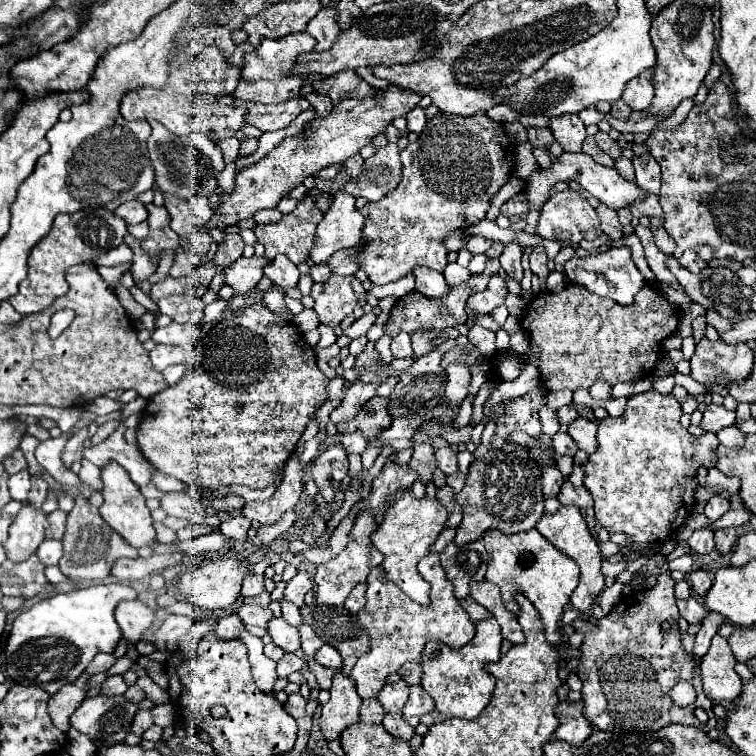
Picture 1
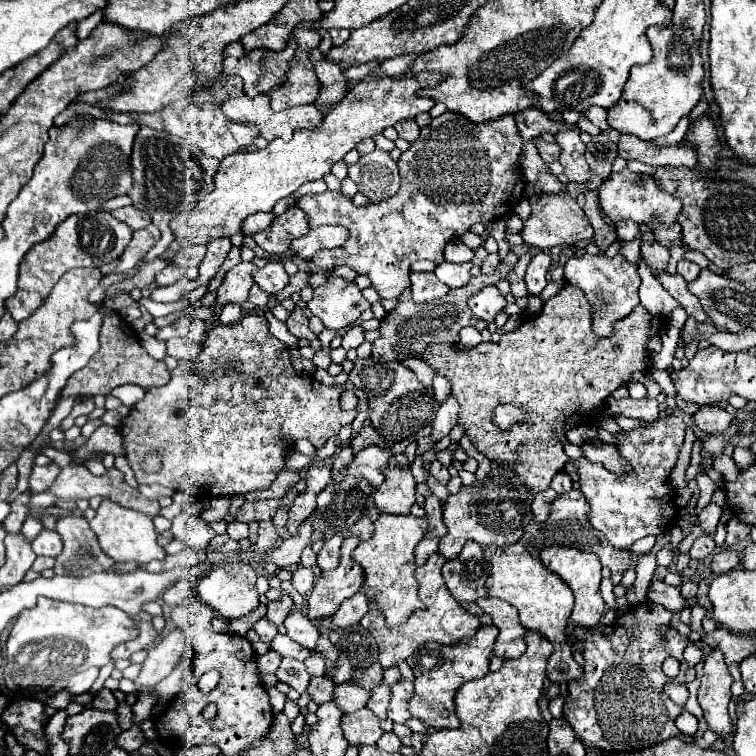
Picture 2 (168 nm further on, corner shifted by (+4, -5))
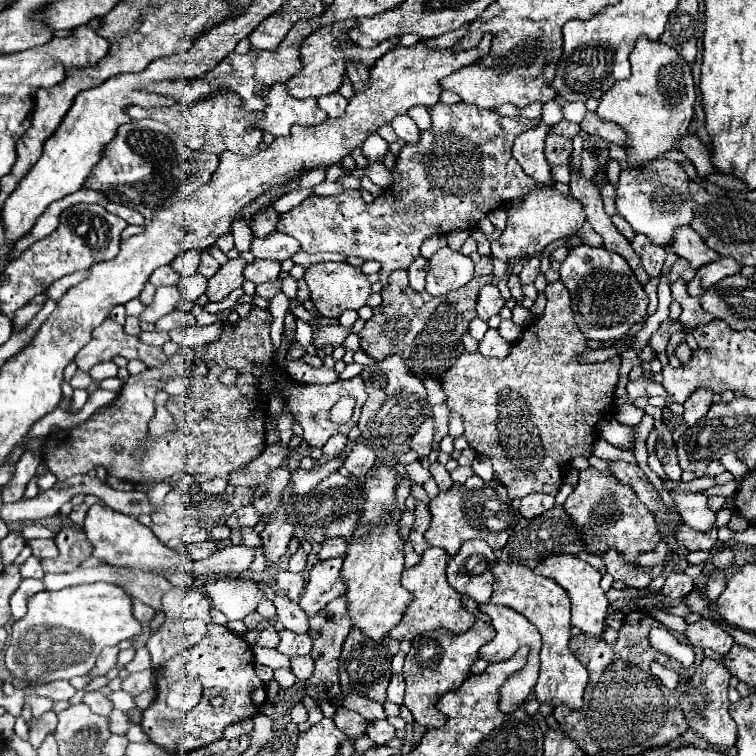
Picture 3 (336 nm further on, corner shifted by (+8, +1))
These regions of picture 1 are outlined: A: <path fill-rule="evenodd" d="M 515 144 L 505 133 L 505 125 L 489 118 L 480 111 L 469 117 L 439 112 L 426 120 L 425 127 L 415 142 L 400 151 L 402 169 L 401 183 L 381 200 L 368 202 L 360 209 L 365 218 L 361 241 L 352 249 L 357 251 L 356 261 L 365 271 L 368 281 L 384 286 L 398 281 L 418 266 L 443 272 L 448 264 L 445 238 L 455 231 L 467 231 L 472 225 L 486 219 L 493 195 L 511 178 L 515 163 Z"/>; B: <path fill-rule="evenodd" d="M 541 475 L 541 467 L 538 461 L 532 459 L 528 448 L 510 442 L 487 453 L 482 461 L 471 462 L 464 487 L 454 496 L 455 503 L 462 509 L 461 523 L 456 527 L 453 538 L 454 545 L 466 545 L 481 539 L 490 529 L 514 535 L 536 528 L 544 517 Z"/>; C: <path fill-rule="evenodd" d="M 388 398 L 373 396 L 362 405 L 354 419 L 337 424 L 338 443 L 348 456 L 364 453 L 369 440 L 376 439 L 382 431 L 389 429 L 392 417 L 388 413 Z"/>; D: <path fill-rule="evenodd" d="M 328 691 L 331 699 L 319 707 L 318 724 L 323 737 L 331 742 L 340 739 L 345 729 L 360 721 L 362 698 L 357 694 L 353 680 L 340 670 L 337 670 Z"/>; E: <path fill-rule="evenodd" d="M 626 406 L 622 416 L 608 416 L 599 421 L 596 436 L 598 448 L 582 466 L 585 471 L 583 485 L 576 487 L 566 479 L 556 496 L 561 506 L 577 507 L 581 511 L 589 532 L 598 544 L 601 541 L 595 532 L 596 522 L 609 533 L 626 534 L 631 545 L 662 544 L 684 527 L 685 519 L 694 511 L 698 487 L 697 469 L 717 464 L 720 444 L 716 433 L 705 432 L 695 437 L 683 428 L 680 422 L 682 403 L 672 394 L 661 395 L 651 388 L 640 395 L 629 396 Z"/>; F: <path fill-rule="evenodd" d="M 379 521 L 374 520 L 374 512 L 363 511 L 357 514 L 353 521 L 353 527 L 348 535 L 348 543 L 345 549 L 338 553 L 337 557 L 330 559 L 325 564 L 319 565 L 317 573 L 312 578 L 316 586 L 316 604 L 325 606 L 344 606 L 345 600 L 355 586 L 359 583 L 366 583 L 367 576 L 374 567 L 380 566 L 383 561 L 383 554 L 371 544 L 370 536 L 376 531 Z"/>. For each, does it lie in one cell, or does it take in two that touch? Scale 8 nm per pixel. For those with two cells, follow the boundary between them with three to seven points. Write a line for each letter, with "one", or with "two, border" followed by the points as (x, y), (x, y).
A: one
B: one
C: two, border (339, 435), (359, 431), (368, 441)
D: one
E: two, border (584, 484), (593, 501), (593, 516), (596, 521)
F: one

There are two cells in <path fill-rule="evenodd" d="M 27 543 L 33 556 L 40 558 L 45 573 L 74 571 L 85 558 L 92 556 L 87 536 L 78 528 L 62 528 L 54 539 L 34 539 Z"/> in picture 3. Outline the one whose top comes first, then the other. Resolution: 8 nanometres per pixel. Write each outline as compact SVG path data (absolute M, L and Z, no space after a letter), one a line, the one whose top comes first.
M62 528L55 535L58 555L54 559L40 559L45 573L61 574L71 572L80 567L81 562L92 556L89 541L84 531L78 528Z
M34 539L29 540L33 556L40 559L54 559L58 555L56 539Z

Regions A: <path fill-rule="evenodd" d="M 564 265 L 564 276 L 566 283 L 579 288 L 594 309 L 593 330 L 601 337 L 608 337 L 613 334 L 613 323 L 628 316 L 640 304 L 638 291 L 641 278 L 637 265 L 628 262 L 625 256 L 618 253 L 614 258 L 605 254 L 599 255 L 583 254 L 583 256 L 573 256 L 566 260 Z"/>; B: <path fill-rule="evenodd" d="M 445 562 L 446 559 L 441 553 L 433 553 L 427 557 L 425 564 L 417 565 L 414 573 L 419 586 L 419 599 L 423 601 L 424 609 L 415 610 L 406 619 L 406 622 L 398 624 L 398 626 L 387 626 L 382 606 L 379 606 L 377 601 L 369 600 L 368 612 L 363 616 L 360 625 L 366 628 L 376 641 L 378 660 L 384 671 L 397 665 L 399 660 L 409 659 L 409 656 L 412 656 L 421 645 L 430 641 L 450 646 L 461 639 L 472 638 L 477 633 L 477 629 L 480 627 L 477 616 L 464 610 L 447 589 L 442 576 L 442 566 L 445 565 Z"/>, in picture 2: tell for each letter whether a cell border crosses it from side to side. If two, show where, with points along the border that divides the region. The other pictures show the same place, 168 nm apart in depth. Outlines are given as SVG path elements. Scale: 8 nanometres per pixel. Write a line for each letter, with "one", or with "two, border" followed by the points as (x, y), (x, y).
A: one
B: one

